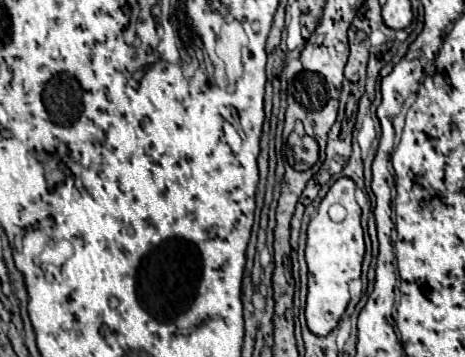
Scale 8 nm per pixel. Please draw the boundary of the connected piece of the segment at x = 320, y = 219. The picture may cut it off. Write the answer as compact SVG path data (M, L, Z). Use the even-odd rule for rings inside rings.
M343 176L335 180L329 188L327 196L321 200L319 214L309 222L307 228L307 248L305 260L309 266L309 294L307 294L307 326L317 336L327 336L343 316L349 304L349 282L361 276L361 262L365 255L365 242L363 242L363 228L361 228L361 208L355 202L357 184ZM333 204L343 204L345 218L335 222L329 216L329 208Z

